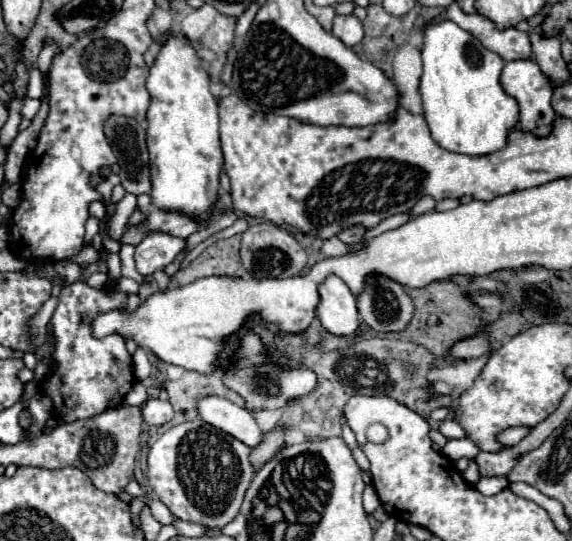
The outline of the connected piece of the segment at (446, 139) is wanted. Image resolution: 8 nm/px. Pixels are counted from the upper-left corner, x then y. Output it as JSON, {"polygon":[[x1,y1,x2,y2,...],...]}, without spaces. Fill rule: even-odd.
{"polygon":[[453,21,425,27,419,93,431,135,441,147,453,153,493,153,505,147,505,133,517,125,519,107,499,83,503,65,501,55,485,49,477,37]]}

